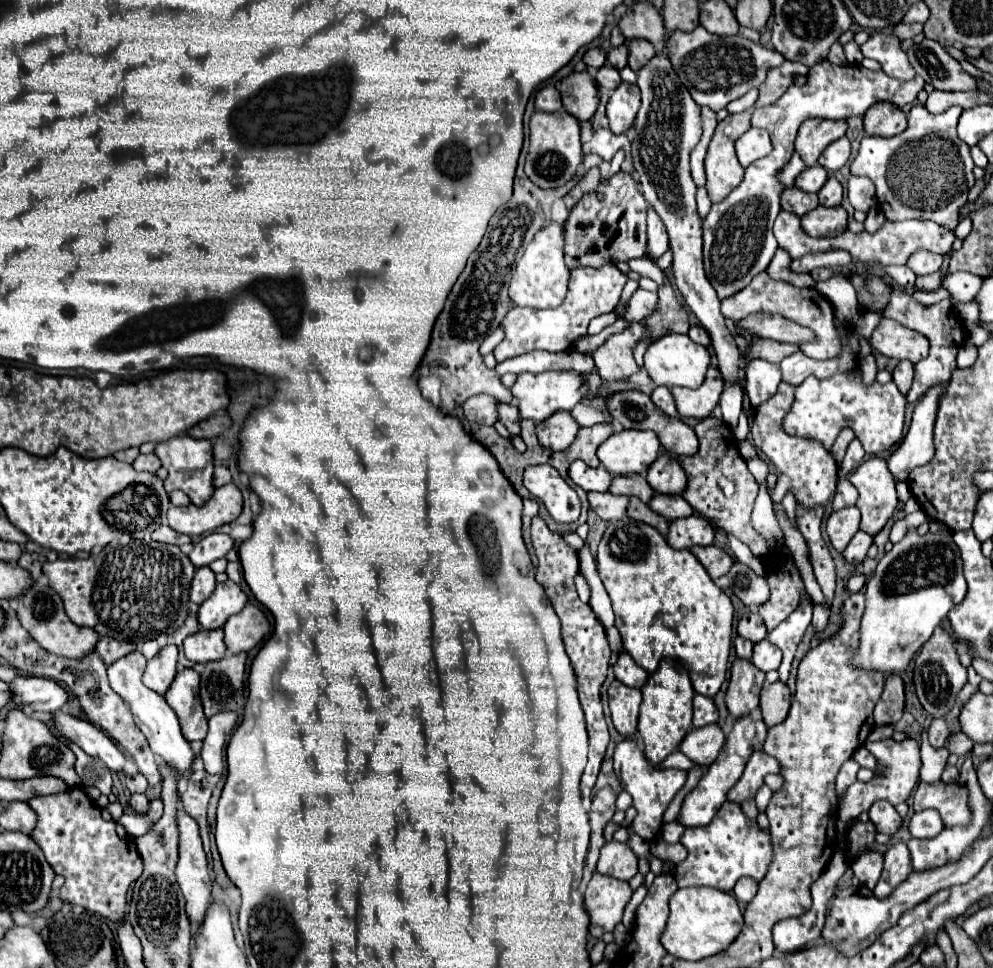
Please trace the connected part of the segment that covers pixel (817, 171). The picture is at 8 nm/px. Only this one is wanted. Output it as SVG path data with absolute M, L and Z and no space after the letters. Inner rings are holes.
M819 164L805 168L797 178L795 178L795 188L801 188L803 192L819 192L827 180L827 170Z

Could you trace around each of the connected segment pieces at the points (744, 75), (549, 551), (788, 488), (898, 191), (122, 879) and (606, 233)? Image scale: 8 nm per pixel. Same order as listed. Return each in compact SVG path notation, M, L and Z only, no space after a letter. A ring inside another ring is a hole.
M697 26L691 32L675 30L669 36L667 42L669 60L683 82L683 86L689 90L689 94L697 100L699 106L709 106L711 110L719 112L725 108L731 100L743 96L751 88L759 88L767 76L767 72L775 66L781 66L785 62L781 52L767 50L761 44L755 44L739 34L719 38L711 32L707 32L703 26ZM673 40L675 40L675 54L673 54Z
M535 516L533 524L531 524L531 542L537 554L537 572L535 578L537 582L545 588L545 594L549 598L549 602L553 604L559 620L561 620L561 632L563 632L563 642L565 642L565 650L571 658L575 676L577 676L577 692L579 692L579 700L585 712L585 720L587 720L587 732L589 732L589 760L581 778L583 786L593 788L597 774L599 774L599 766L603 762L607 744L609 744L609 732L607 732L607 722L603 716L603 706L601 706L601 686L605 682L607 670L609 670L609 644L605 638L605 628L601 626L601 622L597 620L597 616L593 614L589 604L583 604L577 596L575 590L575 576L579 572L579 558L577 552L555 532L551 532L547 528L547 524Z
M781 382L775 396L771 396L765 404L755 410L755 422L751 424L751 436L757 450L761 450L777 468L777 484L773 489L767 488L773 502L781 502L787 492L791 492L797 504L805 508L825 506L831 496L835 494L837 486L837 462L833 454L829 454L819 440L811 438L797 438L783 432L783 416L791 410L795 400L795 386Z
M915 104L909 112L909 126L903 134L893 138L877 138L865 136L861 140L859 154L851 162L853 176L867 176L877 188L877 206L889 220L933 220L947 228L955 228L959 218L957 210L967 202L967 192L973 186L973 160L969 154L969 146L963 144L957 136L957 120L961 116L959 106L951 106L943 114L931 114L925 106Z
M81 786L61 794L37 796L29 800L29 806L39 816L37 828L31 834L33 840L41 846L53 870L65 876L59 894L61 900L119 922L127 912L127 888L143 872L135 838L129 836L121 824L113 820L105 822Z
M623 170L607 180L601 180L597 190L587 192L571 210L565 222L565 264L569 270L605 264L629 262L647 254L647 202L637 188L637 182Z

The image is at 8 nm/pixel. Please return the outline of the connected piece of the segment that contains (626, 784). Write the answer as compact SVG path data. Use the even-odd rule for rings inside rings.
M623 740L617 744L615 748L615 756L613 756L615 764L613 764L614 772L621 780L623 780L623 788L631 794L633 798L633 806L637 808L637 816L633 820L633 830L647 842L651 842L661 826L663 826L663 812L667 810L669 802L673 800L673 796L683 788L685 780L687 780L687 772L685 770L675 770L675 768L653 768L647 758L643 756L643 752L639 750L639 746L635 744L635 740Z

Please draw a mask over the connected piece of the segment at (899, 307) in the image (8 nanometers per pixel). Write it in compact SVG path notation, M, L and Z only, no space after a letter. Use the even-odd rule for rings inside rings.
M899 288L893 290L891 300L889 300L887 308L883 310L883 316L891 318L891 320L897 320L905 328L921 332L931 344L929 356L915 364L915 382L913 382L913 386L907 394L909 402L917 402L927 392L927 388L931 388L935 384L941 384L941 382L947 382L951 378L951 372L955 372L955 368L957 368L955 356L957 356L957 350L959 350L959 342L965 340L965 334L963 334L965 326L957 318L957 314L953 310L953 304L949 300L941 300L933 306L923 306L923 304L911 300L911 296L907 292L899 290Z

